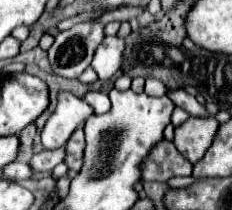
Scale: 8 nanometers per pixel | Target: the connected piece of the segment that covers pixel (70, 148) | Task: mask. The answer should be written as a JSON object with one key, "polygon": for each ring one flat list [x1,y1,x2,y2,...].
{"polygon":[[78,127,74,131,74,135,70,137,70,141,66,143,66,165,72,171,80,171,82,167,82,159,84,159,84,147,86,147,86,139,84,139,84,131,82,127]]}

